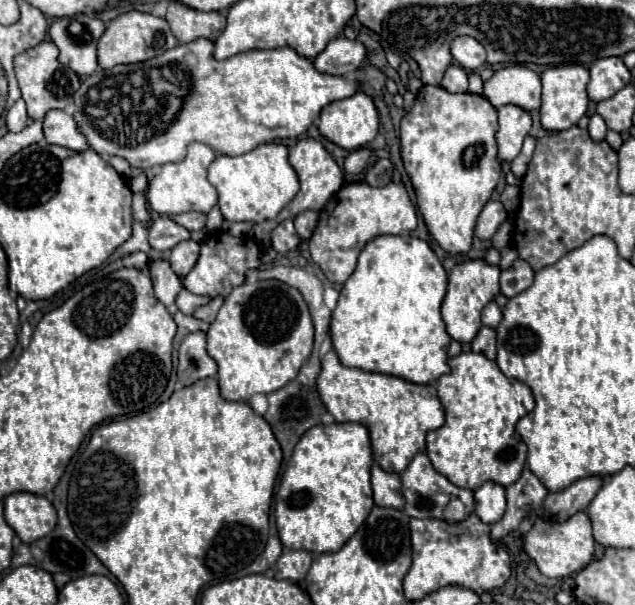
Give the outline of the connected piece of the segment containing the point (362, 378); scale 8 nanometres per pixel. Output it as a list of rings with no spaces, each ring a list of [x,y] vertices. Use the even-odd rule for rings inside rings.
[[[334,349],[322,357],[316,389],[338,423],[356,421],[368,427],[374,459],[386,471],[402,473],[410,459],[426,449],[426,433],[444,423],[444,409],[434,385],[418,385],[394,375],[344,367]]]

